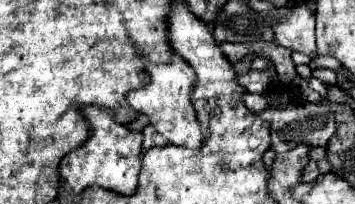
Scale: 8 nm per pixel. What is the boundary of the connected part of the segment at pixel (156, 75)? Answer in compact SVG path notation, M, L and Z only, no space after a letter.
M174 53L172 59L170 59L170 63L164 63L164 65L146 61L144 71L150 77L150 83L144 85L142 89L138 89L136 93L128 93L128 97L126 97L128 105L138 115L146 115L148 121L150 121L150 125L160 135L164 135L172 145L188 147L188 149L200 147L202 129L200 129L200 125L196 121L196 113L194 113L192 103L190 103L190 89L194 85L192 67L188 67L188 63Z

